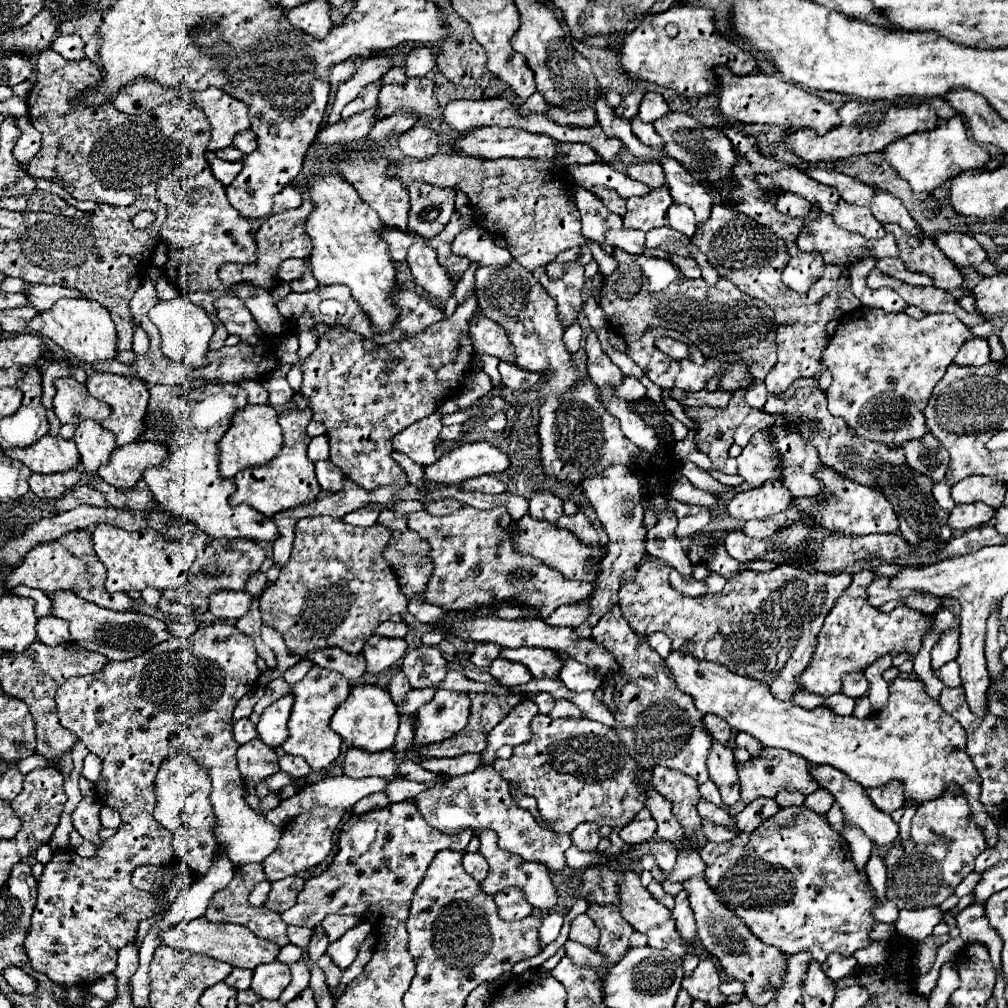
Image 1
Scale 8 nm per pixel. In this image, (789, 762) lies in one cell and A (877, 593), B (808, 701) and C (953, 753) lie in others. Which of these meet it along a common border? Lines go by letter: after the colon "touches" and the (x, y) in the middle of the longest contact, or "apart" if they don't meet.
A: apart
B: apart
C: touches (790, 751)

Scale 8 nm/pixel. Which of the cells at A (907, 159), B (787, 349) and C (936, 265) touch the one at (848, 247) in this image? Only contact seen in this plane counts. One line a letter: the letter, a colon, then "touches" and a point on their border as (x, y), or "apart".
A: apart
B: touches (837, 265)
C: touches (895, 241)

